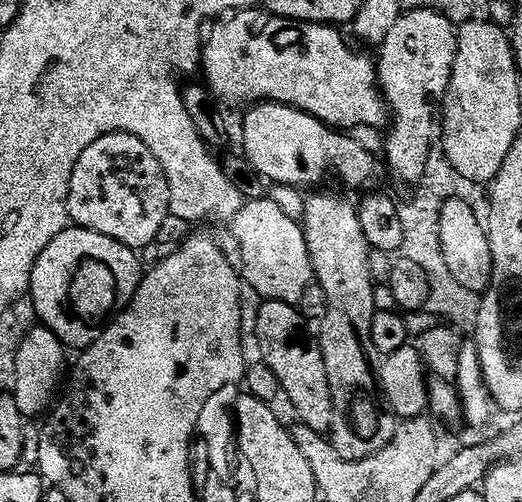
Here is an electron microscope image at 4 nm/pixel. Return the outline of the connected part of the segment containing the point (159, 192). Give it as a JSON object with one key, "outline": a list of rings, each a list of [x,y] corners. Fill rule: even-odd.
{"outline":[[[115,132],[88,146],[74,168],[68,191],[68,214],[77,228],[94,230],[133,250],[152,244],[172,210],[168,173],[136,136]]]}

